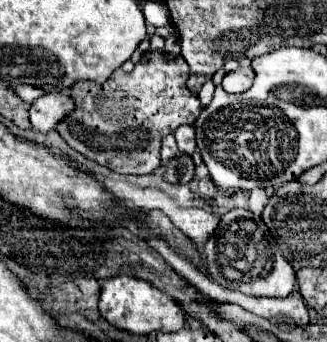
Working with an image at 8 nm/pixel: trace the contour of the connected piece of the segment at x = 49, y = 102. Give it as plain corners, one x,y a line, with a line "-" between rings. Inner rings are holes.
47,93
39,99
35,99
31,103
31,109
29,109
29,119
31,119
31,125
33,129
41,131
41,133
47,133
49,129
53,129
65,113
69,113
73,109
73,101
71,97
63,97
63,95
53,95
53,93

